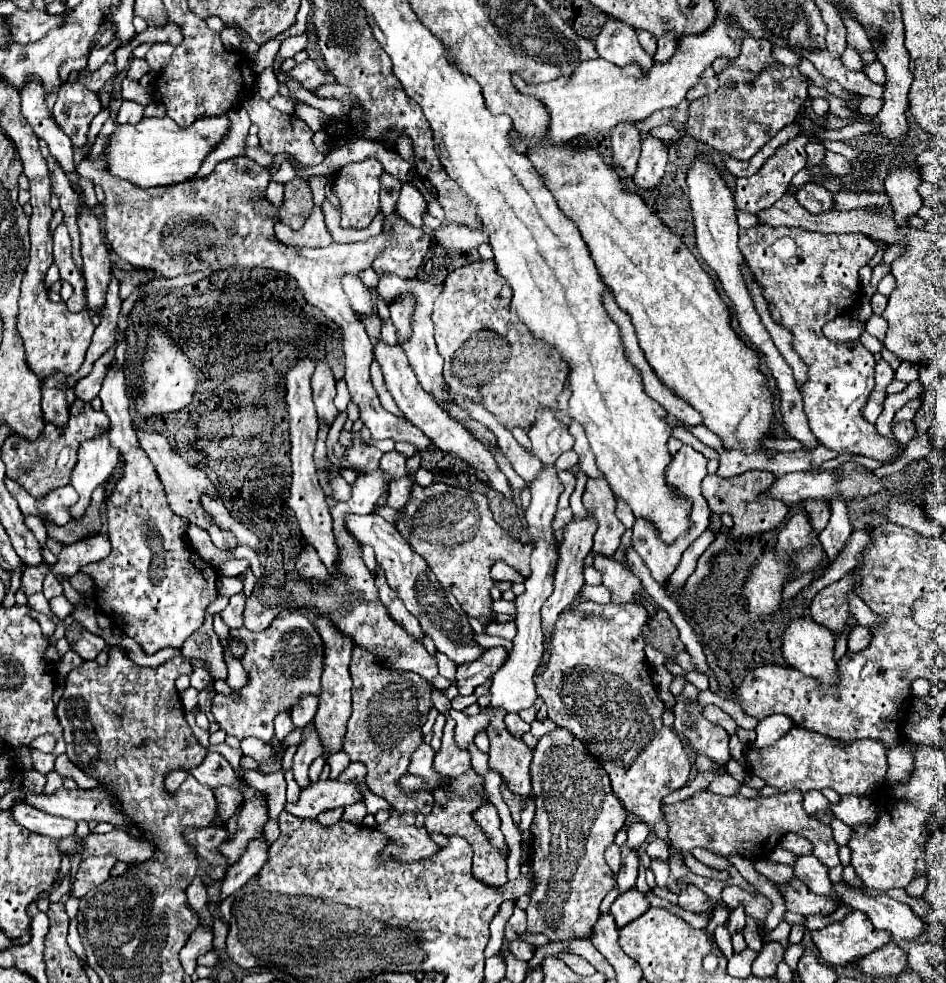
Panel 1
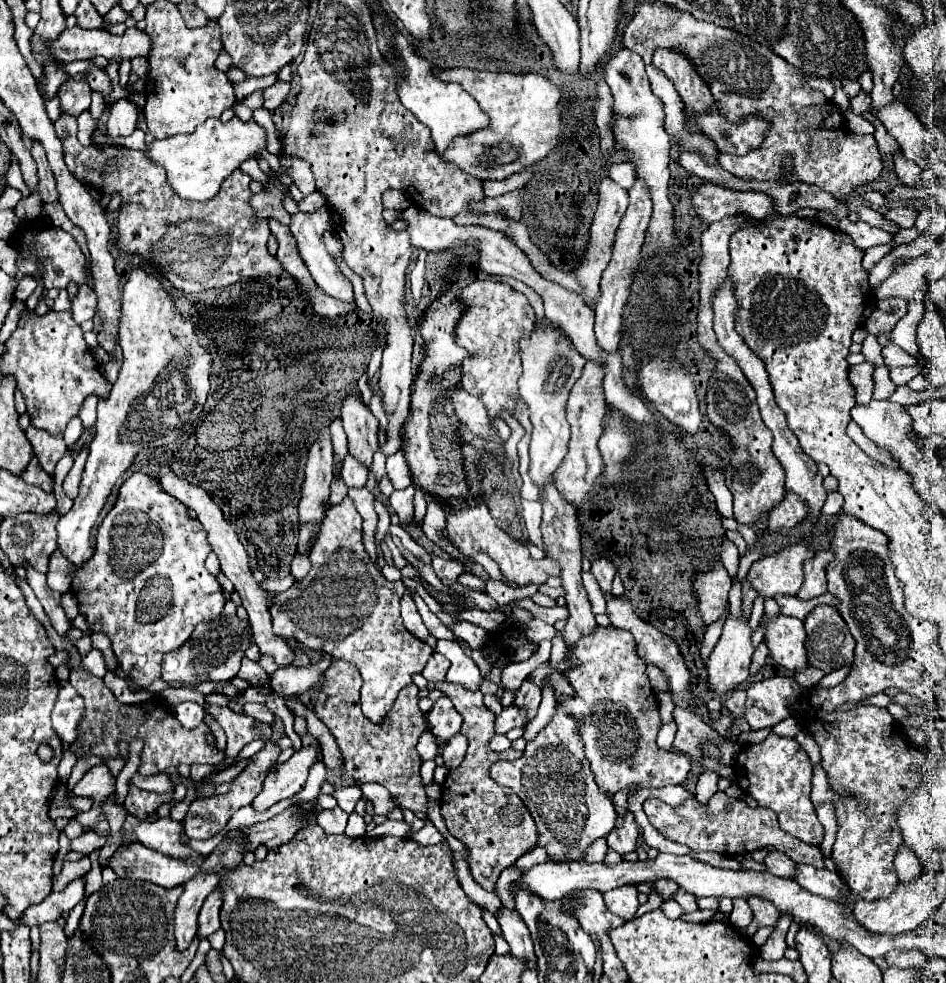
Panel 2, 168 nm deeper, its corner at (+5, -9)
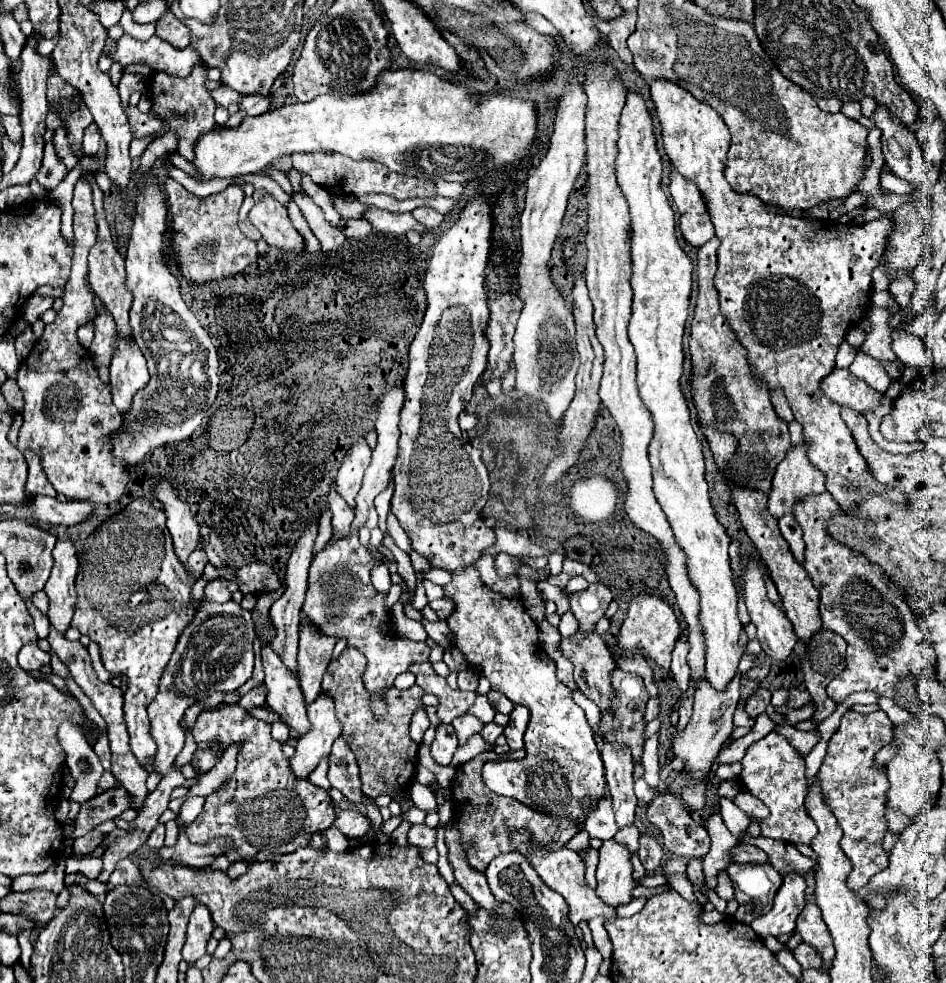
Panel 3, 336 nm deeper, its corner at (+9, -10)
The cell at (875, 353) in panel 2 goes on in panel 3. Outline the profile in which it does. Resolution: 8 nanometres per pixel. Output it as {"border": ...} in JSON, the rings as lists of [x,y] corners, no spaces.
{"border":[[[862,350],[856,354],[856,358],[854,358],[854,362],[848,366],[848,370],[850,370],[852,376],[864,380],[866,384],[870,384],[872,388],[876,388],[878,392],[886,392],[886,388],[888,388],[890,382],[892,382],[892,378],[890,378],[888,372],[884,370],[884,366],[882,366],[876,358],[868,356],[868,354],[862,352]]]}

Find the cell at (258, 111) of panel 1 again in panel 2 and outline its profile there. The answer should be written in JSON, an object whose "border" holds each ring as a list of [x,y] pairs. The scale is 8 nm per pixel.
{"border":[[[286,155],[286,157],[280,157],[280,163],[286,169],[286,175],[290,175],[294,179],[294,185],[302,191],[302,195],[310,195],[310,193],[316,191],[314,175],[312,175],[306,161]]]}

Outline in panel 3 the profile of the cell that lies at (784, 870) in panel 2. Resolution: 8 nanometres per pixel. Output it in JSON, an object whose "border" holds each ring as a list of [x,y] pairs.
{"border":[[[738,844],[732,850],[732,858],[736,864],[766,864],[768,862],[768,856],[760,848],[750,846],[750,844],[746,844],[746,846]]]}

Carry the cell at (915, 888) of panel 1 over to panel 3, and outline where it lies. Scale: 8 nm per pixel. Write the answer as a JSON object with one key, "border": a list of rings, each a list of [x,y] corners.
{"border":[[[888,810],[886,812],[886,820],[888,820],[888,830],[894,832],[896,836],[900,836],[904,832],[904,828],[908,828],[908,818],[904,818],[904,814],[896,812],[896,810]]]}

